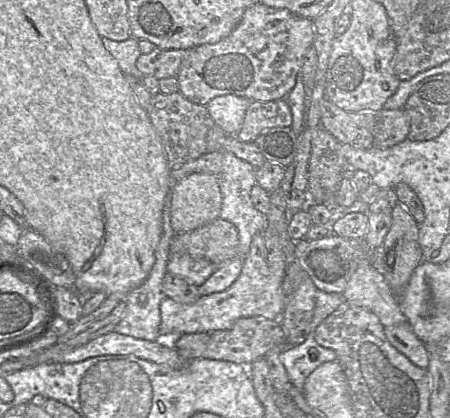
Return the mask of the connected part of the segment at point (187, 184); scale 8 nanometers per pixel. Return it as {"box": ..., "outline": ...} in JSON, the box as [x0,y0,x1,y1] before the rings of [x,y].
{"box":[171,173,222,233],"outline":[[[193,173],[173,187],[171,226],[177,233],[198,229],[220,218],[222,192],[218,175]]]}

